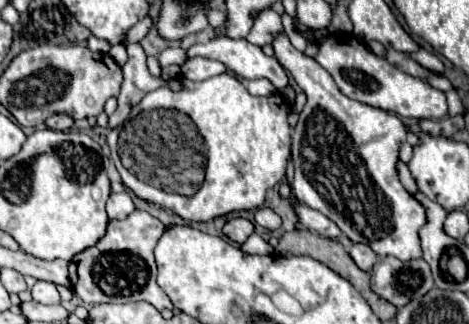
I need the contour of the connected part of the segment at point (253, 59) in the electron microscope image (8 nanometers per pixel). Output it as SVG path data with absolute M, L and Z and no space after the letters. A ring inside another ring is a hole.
M225 35L213 37L207 43L195 43L187 49L189 57L207 57L221 61L227 69L243 79L265 77L273 83L277 91L287 87L287 73L281 63L273 57L267 57L261 47L251 45L247 39L231 39Z

